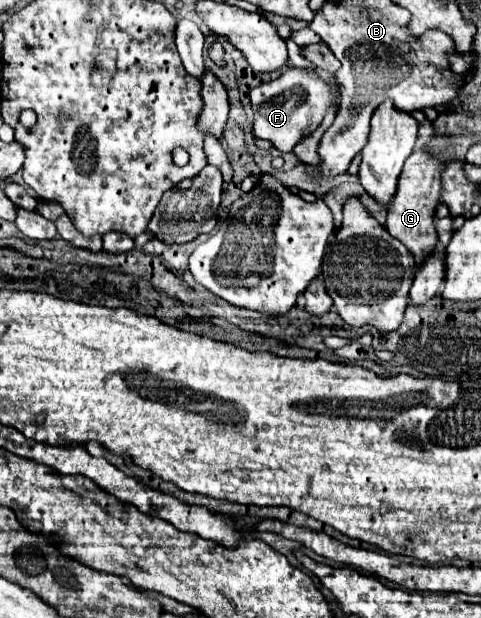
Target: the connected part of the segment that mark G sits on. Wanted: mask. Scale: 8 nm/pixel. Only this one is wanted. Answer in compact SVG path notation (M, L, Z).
M415 149L415 153L403 165L397 195L389 207L385 227L395 239L401 239L401 243L407 245L417 265L423 263L423 259L427 259L427 255L433 255L433 251L437 249L437 231L435 231L433 221L435 221L435 209L437 209L437 199L441 191L439 173L445 167L443 163L445 159L435 159L425 149Z

